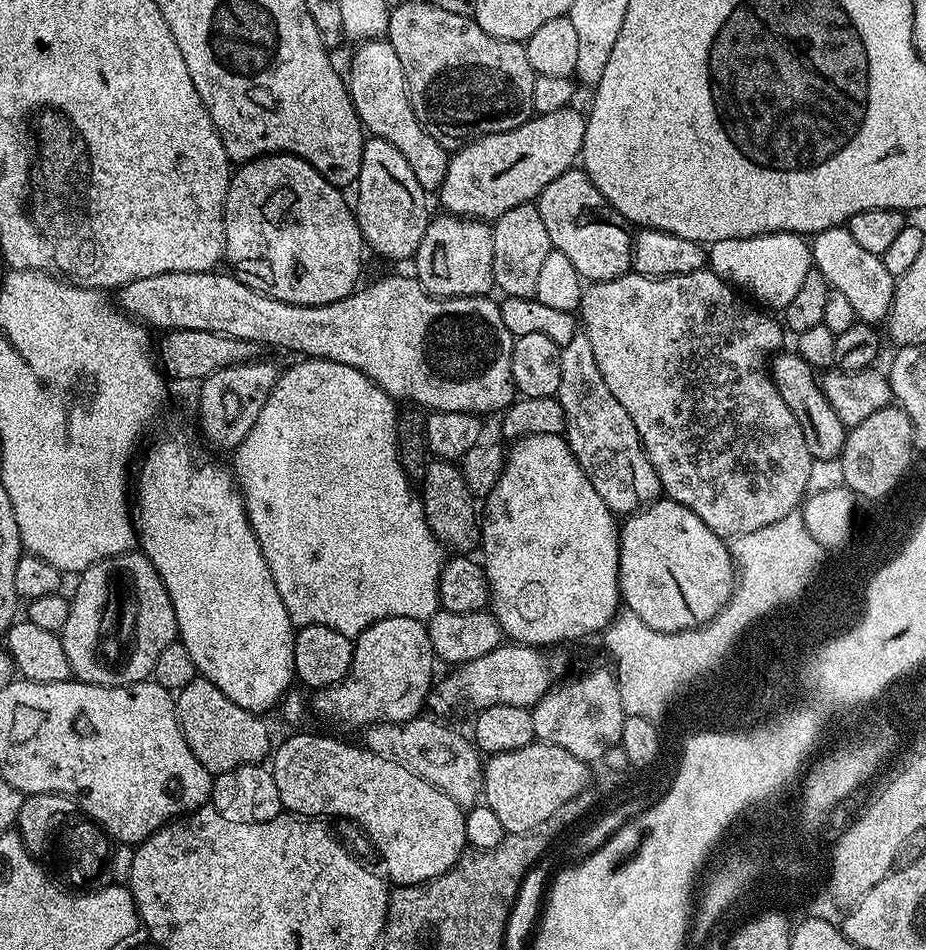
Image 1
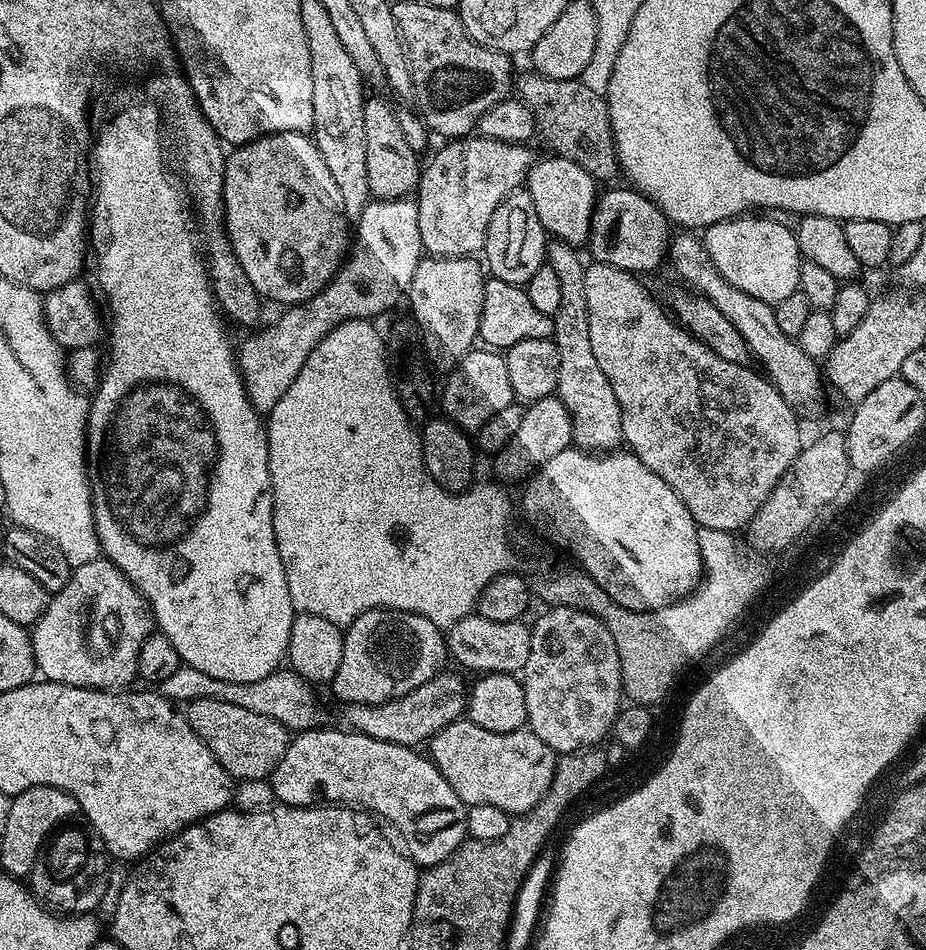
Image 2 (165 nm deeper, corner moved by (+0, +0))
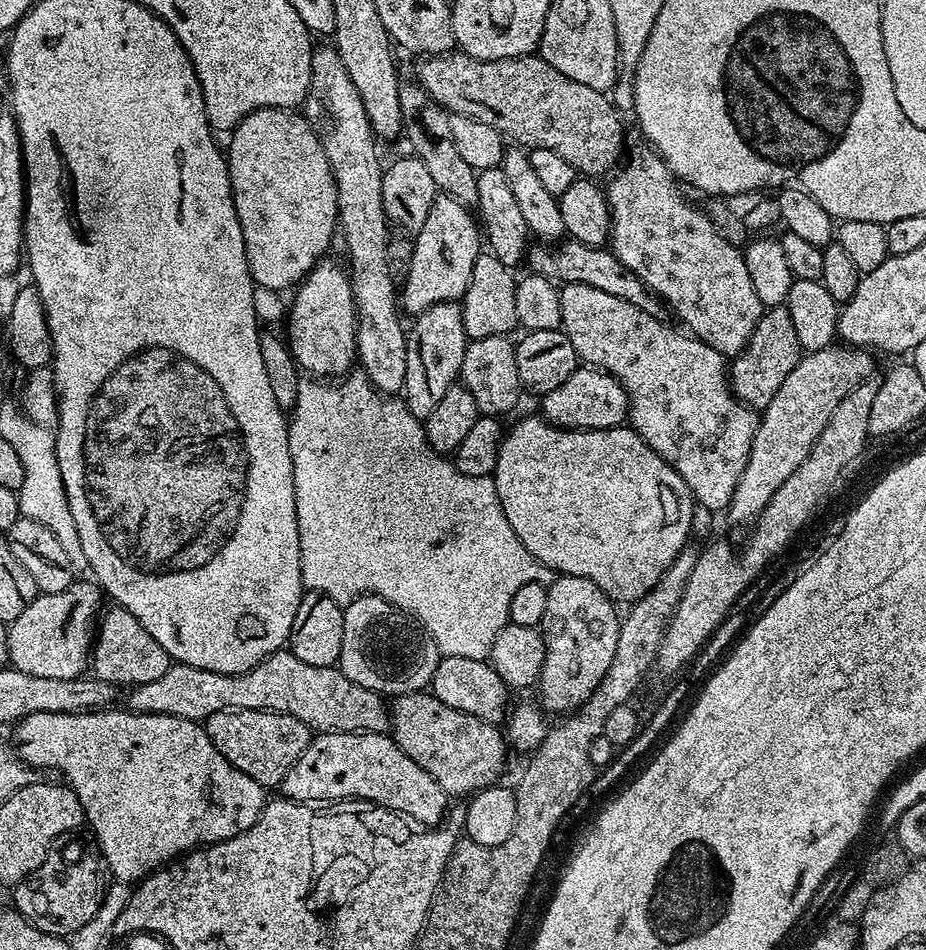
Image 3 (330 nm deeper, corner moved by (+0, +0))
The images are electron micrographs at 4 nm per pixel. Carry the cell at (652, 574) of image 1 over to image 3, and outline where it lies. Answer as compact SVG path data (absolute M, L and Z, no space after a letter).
M539 415L528 416L520 420L512 429L503 433L500 449L498 450L498 462L494 479L498 490L498 502L506 514L506 522L510 522L512 534L520 540L526 550L546 567L552 569L553 573L566 576L577 576L578 578L590 578L594 586L598 586L613 602L628 600L635 602L652 589L653 586L666 574L666 570L678 558L680 552L685 551L688 535L693 535L692 513L694 501L692 491L682 482L682 478L665 462L664 459L642 439L631 427L621 426L619 428L607 428L606 430L570 430L569 428L557 428L556 425L548 423Z

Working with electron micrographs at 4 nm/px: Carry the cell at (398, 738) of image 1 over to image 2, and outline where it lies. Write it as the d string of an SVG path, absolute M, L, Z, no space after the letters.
M182 666L174 670L170 678L162 678L158 691L161 696L180 706L202 698L214 698L218 702L243 706L245 710L254 710L254 714L266 714L266 718L282 722L284 728L296 734L321 727L323 720L320 719L324 716L320 709L320 700L316 697L317 689L291 670L271 672L266 674L266 678L258 678L258 682L222 682L222 678L210 678L210 674L202 674L202 670Z

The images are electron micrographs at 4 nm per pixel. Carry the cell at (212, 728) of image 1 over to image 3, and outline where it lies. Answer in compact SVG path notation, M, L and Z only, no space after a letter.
M237 708L222 710L218 714L210 714L210 718L203 721L203 726L210 742L214 742L214 746L218 746L218 754L222 754L222 758L226 758L226 762L230 762L235 768L242 770L242 774L254 778L254 782L258 782L265 790L279 789L286 774L290 774L290 766L294 766L294 762L298 762L298 758L302 758L302 750L306 750L306 746L314 735L312 729L306 726L306 722L298 722L298 718L294 718L290 714L263 712L262 710L238 710Z

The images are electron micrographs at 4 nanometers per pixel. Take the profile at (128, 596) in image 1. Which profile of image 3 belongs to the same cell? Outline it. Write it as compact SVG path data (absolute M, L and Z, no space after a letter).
M74 582L66 590L58 594L45 592L37 595L35 600L18 614L7 625L8 629L8 664L16 668L22 674L34 674L34 678L74 678L85 675L90 664L94 633L98 627L98 617L101 615L100 596L102 589L99 584L89 582L80 584Z

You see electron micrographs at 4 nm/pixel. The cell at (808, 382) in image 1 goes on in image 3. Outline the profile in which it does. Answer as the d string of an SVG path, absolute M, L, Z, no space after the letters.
M568 238L563 242L536 242L529 247L526 253L526 264L535 275L553 282L566 284L585 284L594 286L594 290L603 290L606 294L614 294L614 298L622 298L630 302L630 306L638 306L638 310L646 310L650 318L667 321L670 309L659 296L655 296L648 287L607 247L595 248L577 240Z

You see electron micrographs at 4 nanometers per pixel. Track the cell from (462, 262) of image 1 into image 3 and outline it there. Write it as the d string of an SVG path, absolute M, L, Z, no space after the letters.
M450 300L438 302L419 313L413 320L416 321L410 324L410 331L407 333L406 378L402 399L410 414L414 414L423 422L438 407L438 402L442 402L446 390L450 390L450 386L457 383L462 358L470 341L466 326L462 326L459 303Z

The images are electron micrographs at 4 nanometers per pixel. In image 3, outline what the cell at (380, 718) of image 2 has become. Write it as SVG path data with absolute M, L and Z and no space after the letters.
M281 650L270 654L258 666L238 674L218 674L214 670L198 670L194 666L173 663L172 667L154 682L135 685L128 696L127 707L133 712L149 712L150 714L170 714L178 718L203 722L210 714L218 714L222 710L237 708L238 710L262 710L263 712L285 712L298 722L306 722L313 733L321 732L383 732L390 728L390 708L385 697L374 690L366 690L366 686L358 686L358 682L350 682L339 667L315 668L302 658L294 658L290 650Z

